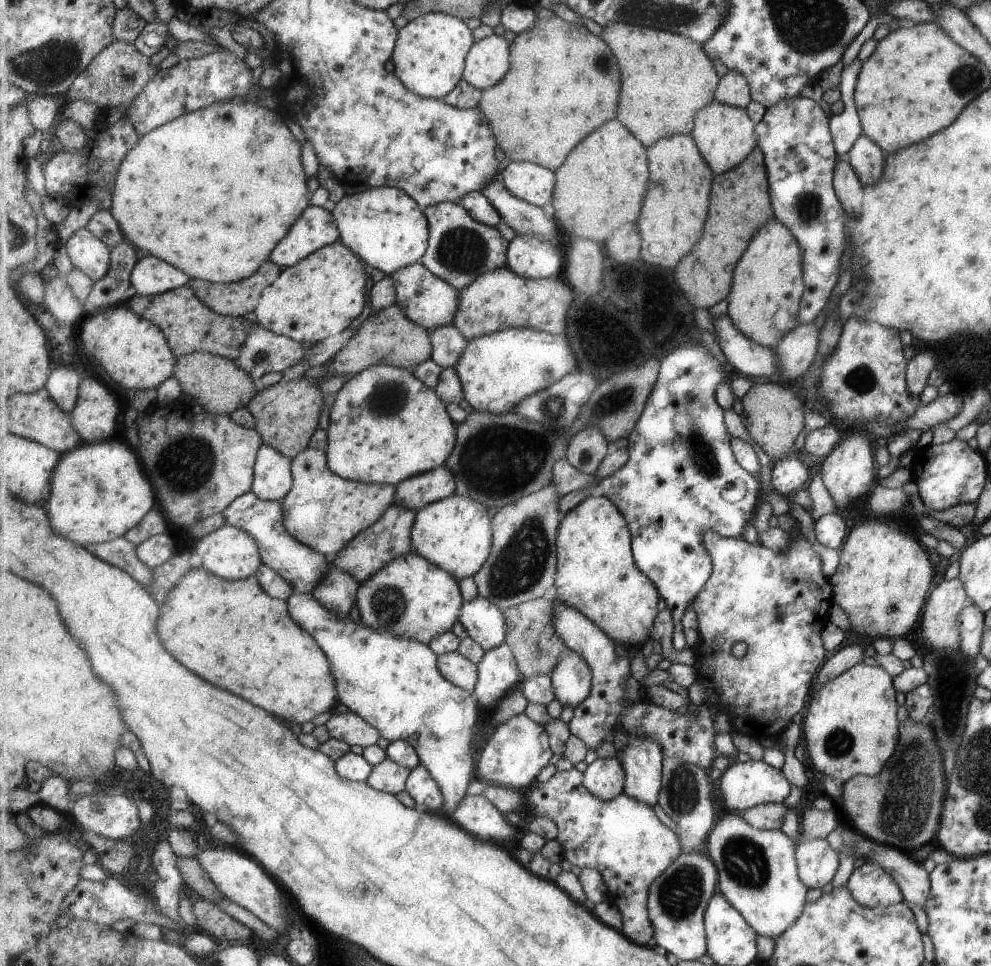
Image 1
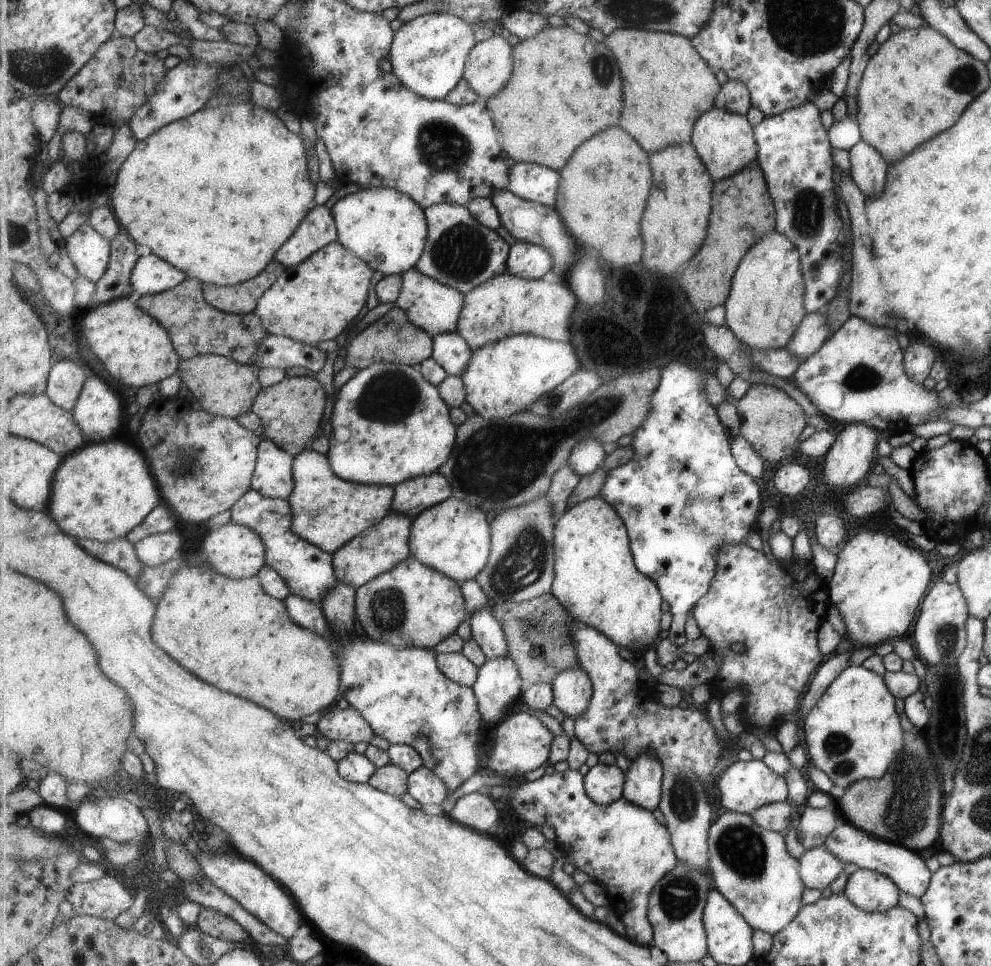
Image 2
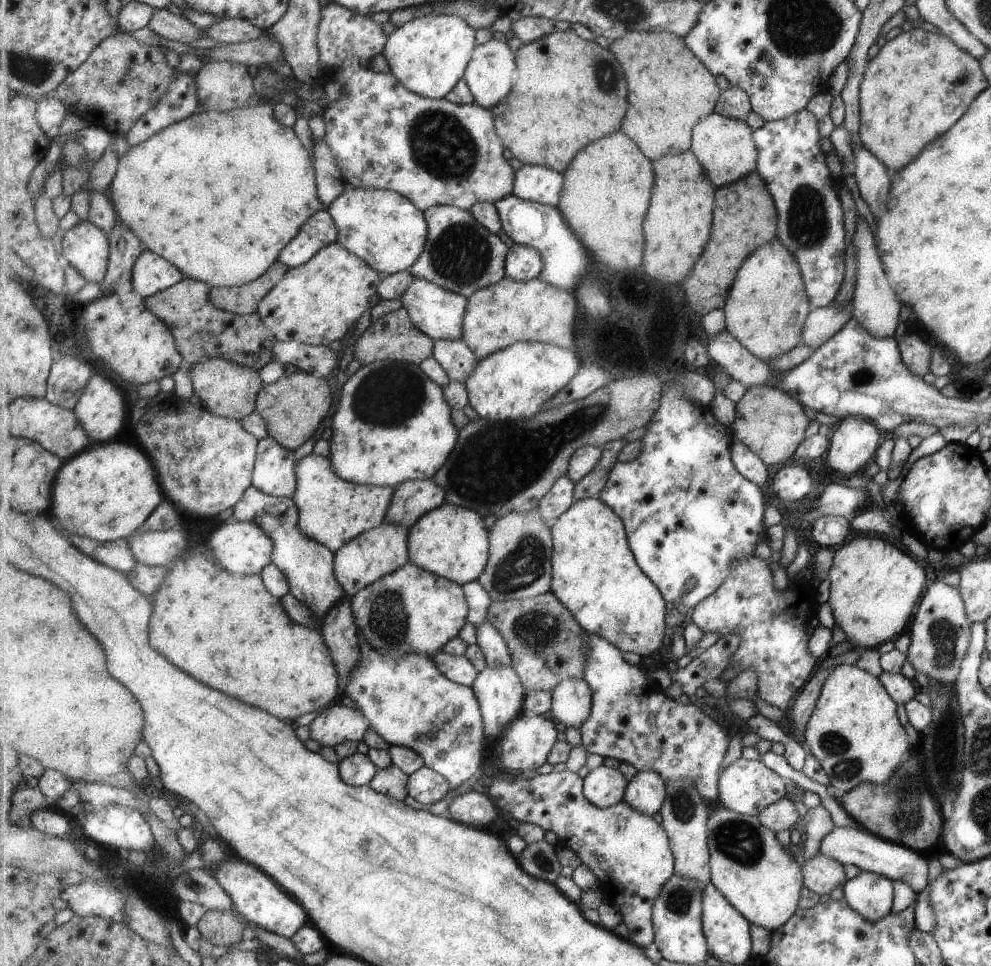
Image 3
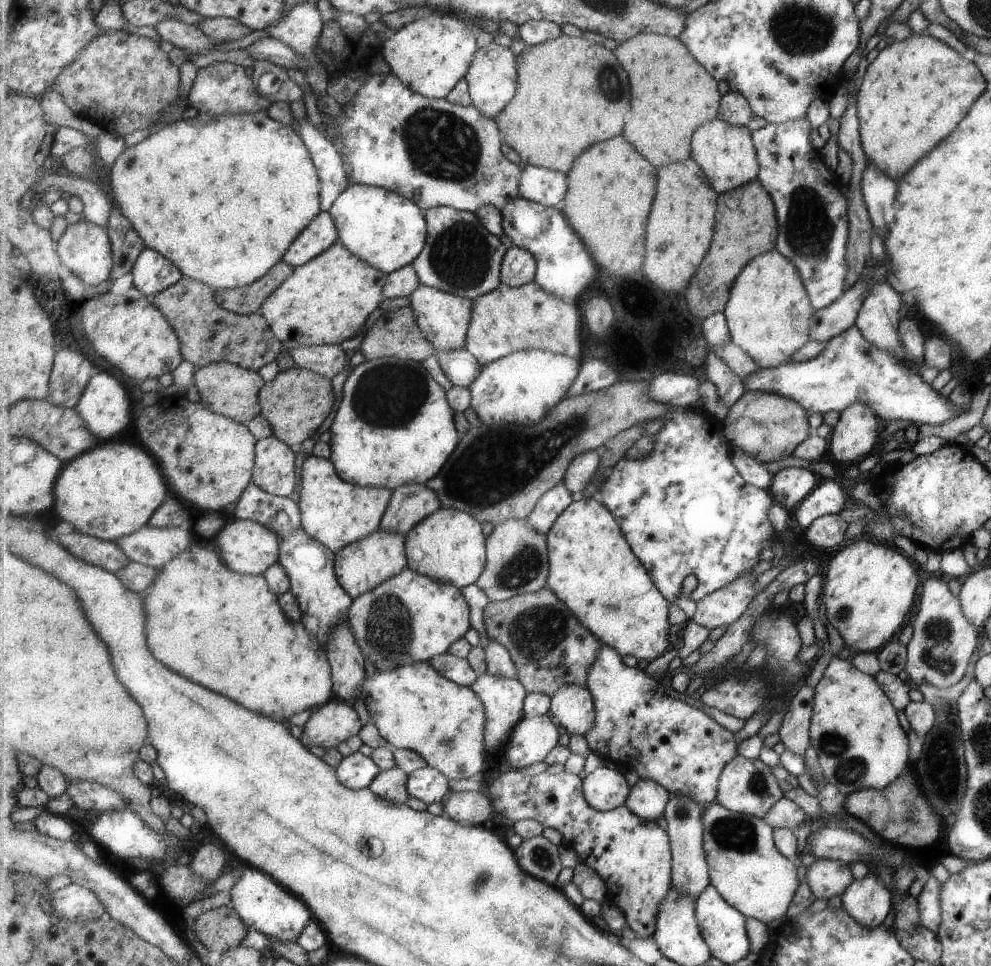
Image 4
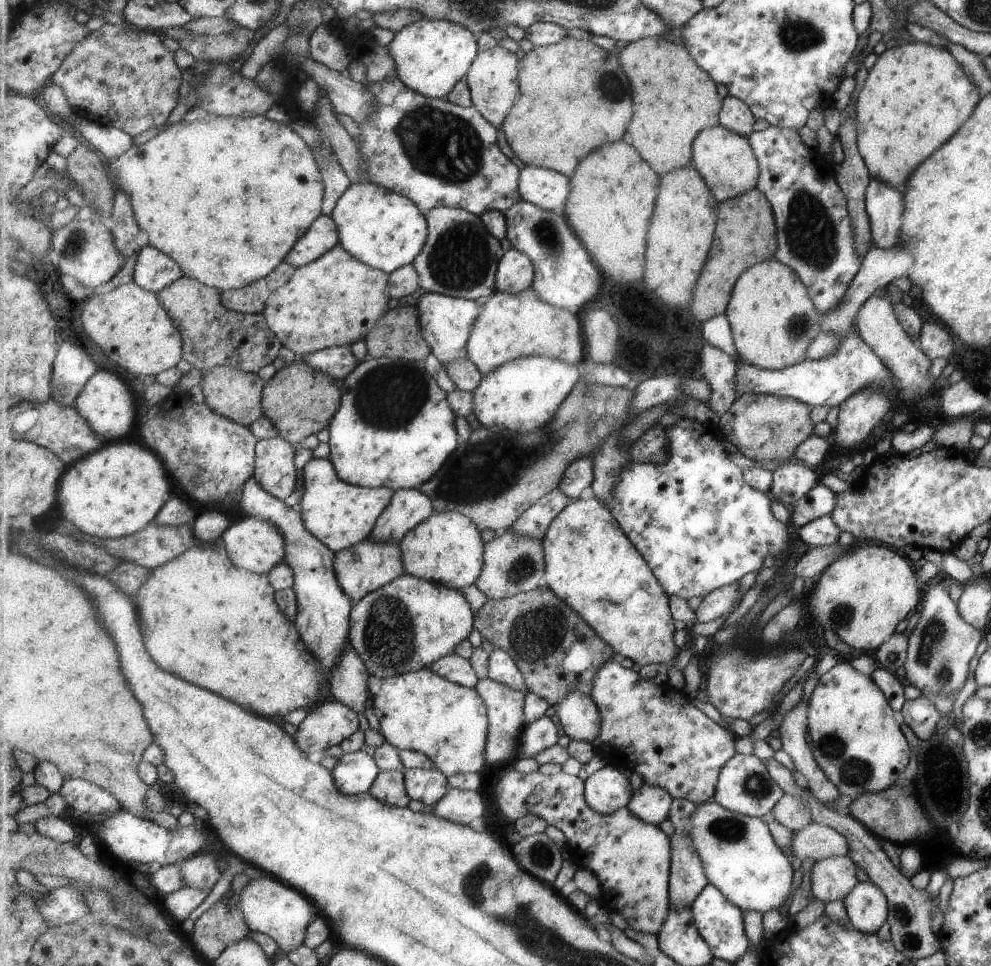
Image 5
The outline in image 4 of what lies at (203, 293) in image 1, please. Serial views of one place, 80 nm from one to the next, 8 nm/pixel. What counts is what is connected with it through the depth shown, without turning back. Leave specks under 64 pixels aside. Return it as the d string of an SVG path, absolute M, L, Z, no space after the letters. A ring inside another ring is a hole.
M279 262L260 280L247 287L217 289L215 300L221 308L239 315L249 315L261 311L267 298L282 287L283 282L293 274L294 268L287 262Z

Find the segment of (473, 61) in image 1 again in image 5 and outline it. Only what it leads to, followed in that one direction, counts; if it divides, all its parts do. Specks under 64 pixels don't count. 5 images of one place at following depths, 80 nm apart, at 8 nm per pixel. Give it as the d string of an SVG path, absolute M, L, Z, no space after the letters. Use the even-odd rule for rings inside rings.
M497 46L479 52L467 74L474 106L493 124L501 127L520 96L520 60L517 54Z

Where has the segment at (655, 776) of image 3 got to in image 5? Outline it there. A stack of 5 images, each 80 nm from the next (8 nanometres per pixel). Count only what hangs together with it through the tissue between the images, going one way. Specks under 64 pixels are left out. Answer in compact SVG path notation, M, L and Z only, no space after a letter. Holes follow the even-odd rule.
M643 782L640 788L634 791L628 808L635 817L659 826L669 819L673 800L674 797L667 790Z

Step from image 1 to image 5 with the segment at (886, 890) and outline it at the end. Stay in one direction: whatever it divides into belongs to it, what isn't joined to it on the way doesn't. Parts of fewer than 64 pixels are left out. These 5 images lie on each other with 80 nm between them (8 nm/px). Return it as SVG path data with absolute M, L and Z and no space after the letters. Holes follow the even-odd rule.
M869 880L855 884L843 898L843 906L852 927L874 934L886 923L889 906L885 894Z

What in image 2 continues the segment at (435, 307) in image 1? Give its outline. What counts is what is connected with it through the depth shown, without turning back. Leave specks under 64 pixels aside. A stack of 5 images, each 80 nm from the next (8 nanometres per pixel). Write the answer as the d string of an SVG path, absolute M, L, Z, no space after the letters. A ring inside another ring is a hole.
M416 266L403 273L404 283L396 303L407 311L411 322L426 330L432 337L458 332L466 296L437 279L423 274Z

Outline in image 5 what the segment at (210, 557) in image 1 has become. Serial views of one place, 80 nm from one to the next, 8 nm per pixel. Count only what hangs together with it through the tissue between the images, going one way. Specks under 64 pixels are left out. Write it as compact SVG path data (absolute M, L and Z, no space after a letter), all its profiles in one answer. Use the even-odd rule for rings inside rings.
M251 516L229 526L220 543L227 550L235 566L255 574L268 574L275 566L282 564L286 556L286 540L279 528L267 520L259 520Z

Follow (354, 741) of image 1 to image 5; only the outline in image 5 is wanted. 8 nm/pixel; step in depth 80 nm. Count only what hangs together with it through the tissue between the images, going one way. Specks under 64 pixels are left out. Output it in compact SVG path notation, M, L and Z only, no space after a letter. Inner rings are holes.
M329 700L315 708L298 725L297 736L301 750L310 757L320 755L341 745L359 731L359 714L337 700Z

